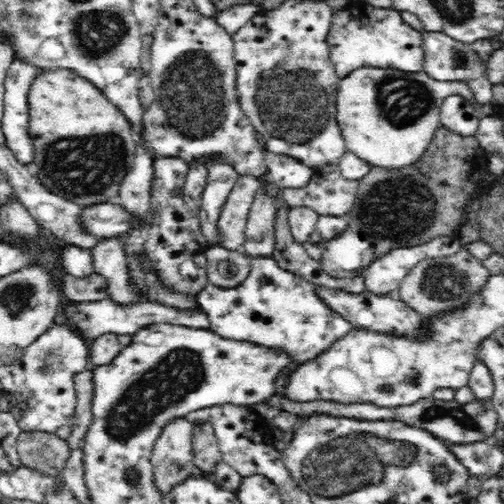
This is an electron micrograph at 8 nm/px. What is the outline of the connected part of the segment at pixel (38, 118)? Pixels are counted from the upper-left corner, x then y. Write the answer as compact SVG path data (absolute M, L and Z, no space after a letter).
M42 69L33 78L28 90L28 134L33 144L32 162L28 165L30 172L52 194L75 202L82 208L106 203L112 196L117 196L124 175L135 161L140 140L132 130L134 126L128 122L130 119L98 88L74 70Z

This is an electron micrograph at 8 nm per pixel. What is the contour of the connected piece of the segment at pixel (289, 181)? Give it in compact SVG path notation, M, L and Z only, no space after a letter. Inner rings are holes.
M270 153L267 157L269 182L281 188L300 188L312 178L312 168L286 155Z

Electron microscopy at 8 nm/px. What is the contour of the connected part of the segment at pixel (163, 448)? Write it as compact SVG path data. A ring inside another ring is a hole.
M183 415L172 418L162 428L154 445L151 463L154 466L155 483L164 494L188 477L203 475L193 463L194 425Z

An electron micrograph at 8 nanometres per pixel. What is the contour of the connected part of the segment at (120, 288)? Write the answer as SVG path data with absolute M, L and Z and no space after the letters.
M120 237L100 240L91 249L94 271L110 285L109 298L122 304L132 302L133 290L129 287L128 261Z

